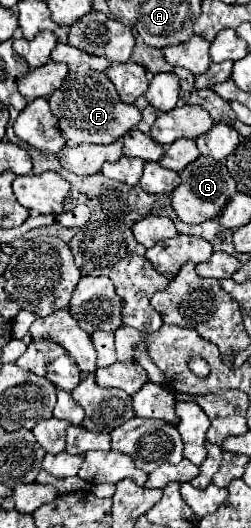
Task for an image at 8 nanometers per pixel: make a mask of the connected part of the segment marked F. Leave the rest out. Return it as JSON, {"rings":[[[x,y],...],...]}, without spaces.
{"rings":[[[85,64],[69,70],[63,86],[55,90],[49,98],[49,104],[53,116],[59,120],[59,130],[63,132],[69,146],[81,142],[111,144],[123,138],[123,134],[133,130],[141,120],[141,112],[137,110],[137,106],[121,102],[115,86],[105,76],[105,72],[95,72]]]}

